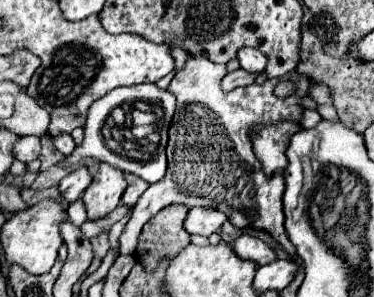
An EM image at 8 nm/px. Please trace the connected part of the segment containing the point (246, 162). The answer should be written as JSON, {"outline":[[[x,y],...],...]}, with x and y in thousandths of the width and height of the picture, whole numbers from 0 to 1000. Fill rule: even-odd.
{"outline":[[[511,189],[484,242],[452,283],[452,310],[473,323],[473,370],[463,418],[452,431],[447,485],[447,579],[441,593],[404,620],[356,700],[345,747],[318,801],[324,855],[356,855],[366,828],[372,781],[382,754],[452,687],[495,687],[505,700],[548,694],[607,721],[612,747],[634,768],[698,768],[714,774],[778,862],[805,882],[762,788],[757,727],[757,646],[762,606],[751,579],[714,593],[698,545],[676,512],[676,424],[725,424],[746,411],[799,411],[810,397],[805,337],[826,323],[832,263],[799,249],[794,236],[767,242],[751,269],[783,269],[794,310],[751,337],[730,316],[746,269],[714,263],[703,283],[671,283],[628,296],[618,310],[591,303],[591,269],[602,256],[596,215],[570,215],[548,189]]]}

